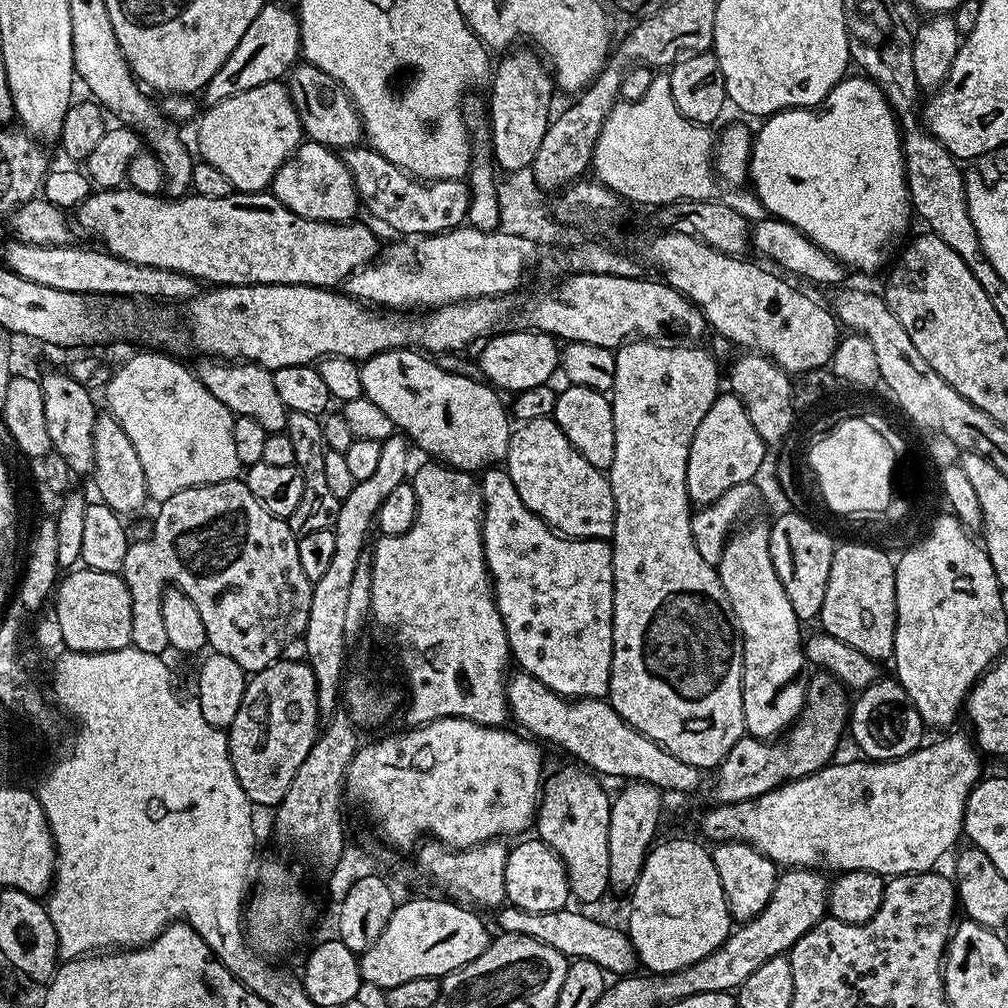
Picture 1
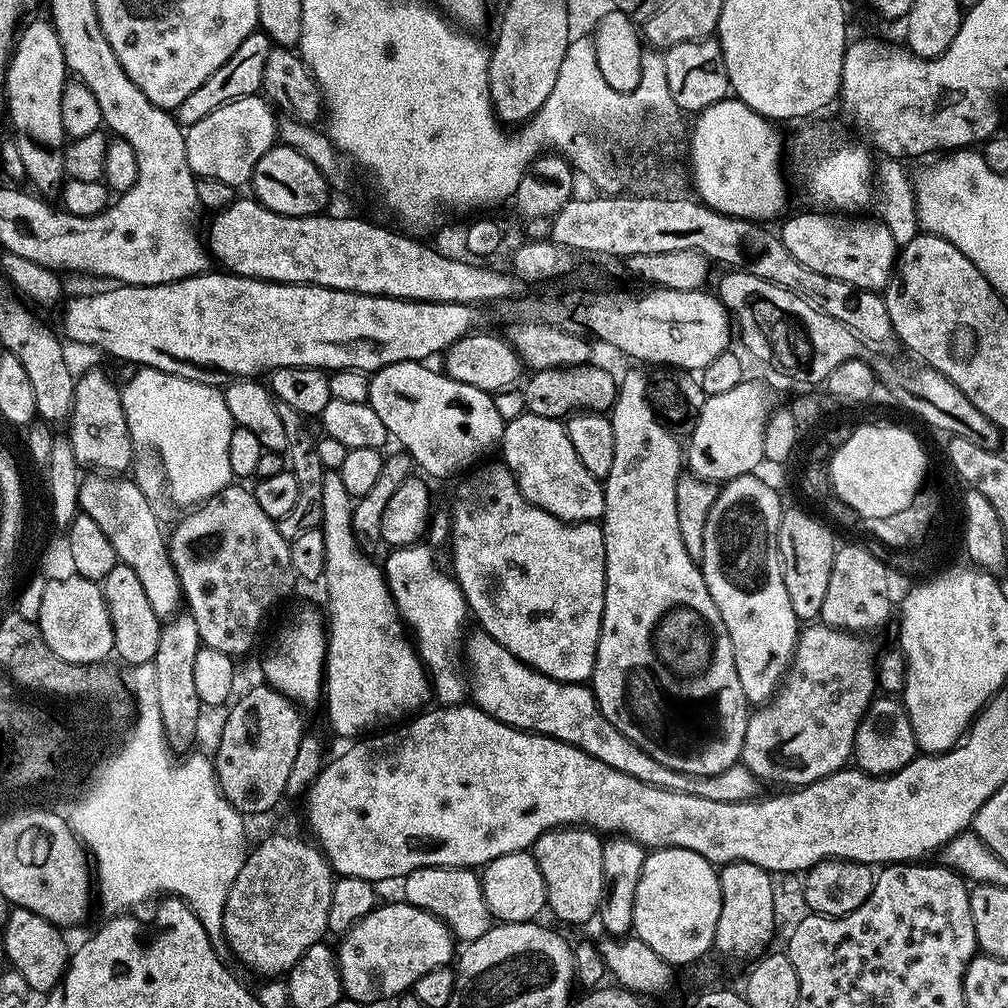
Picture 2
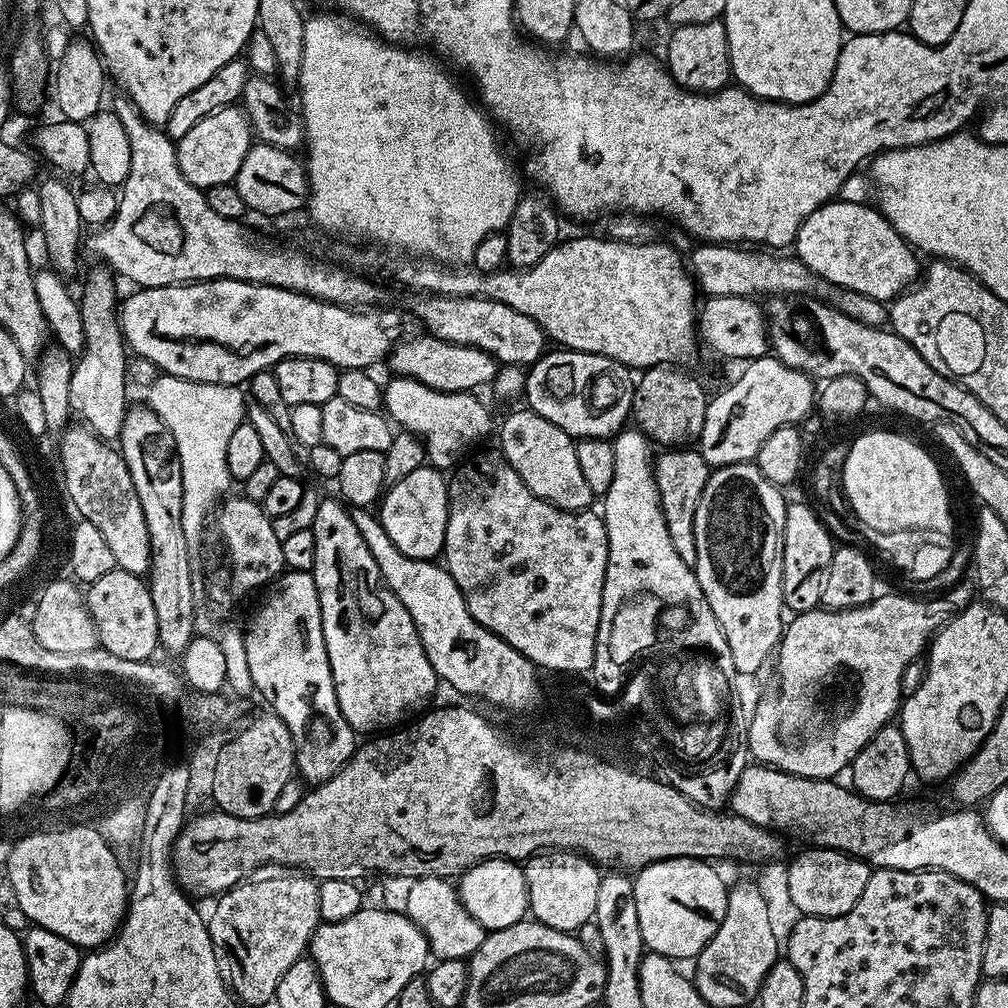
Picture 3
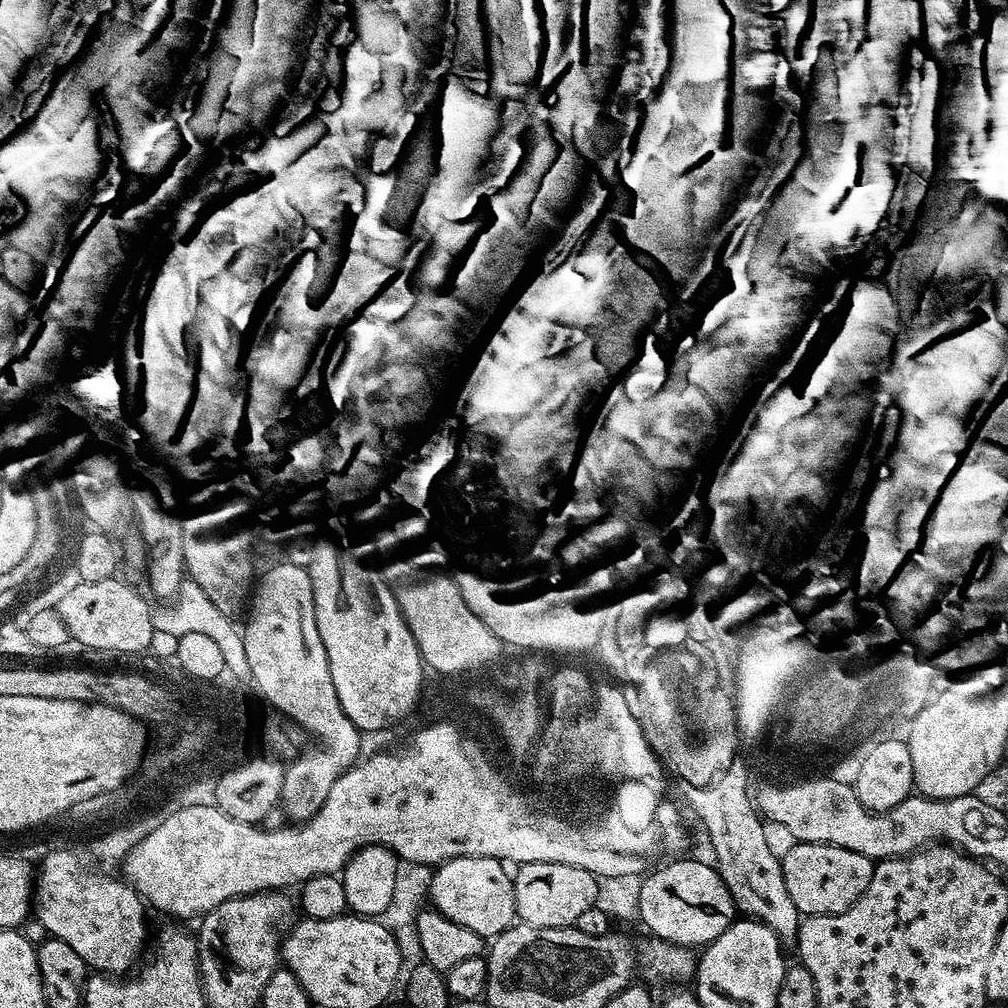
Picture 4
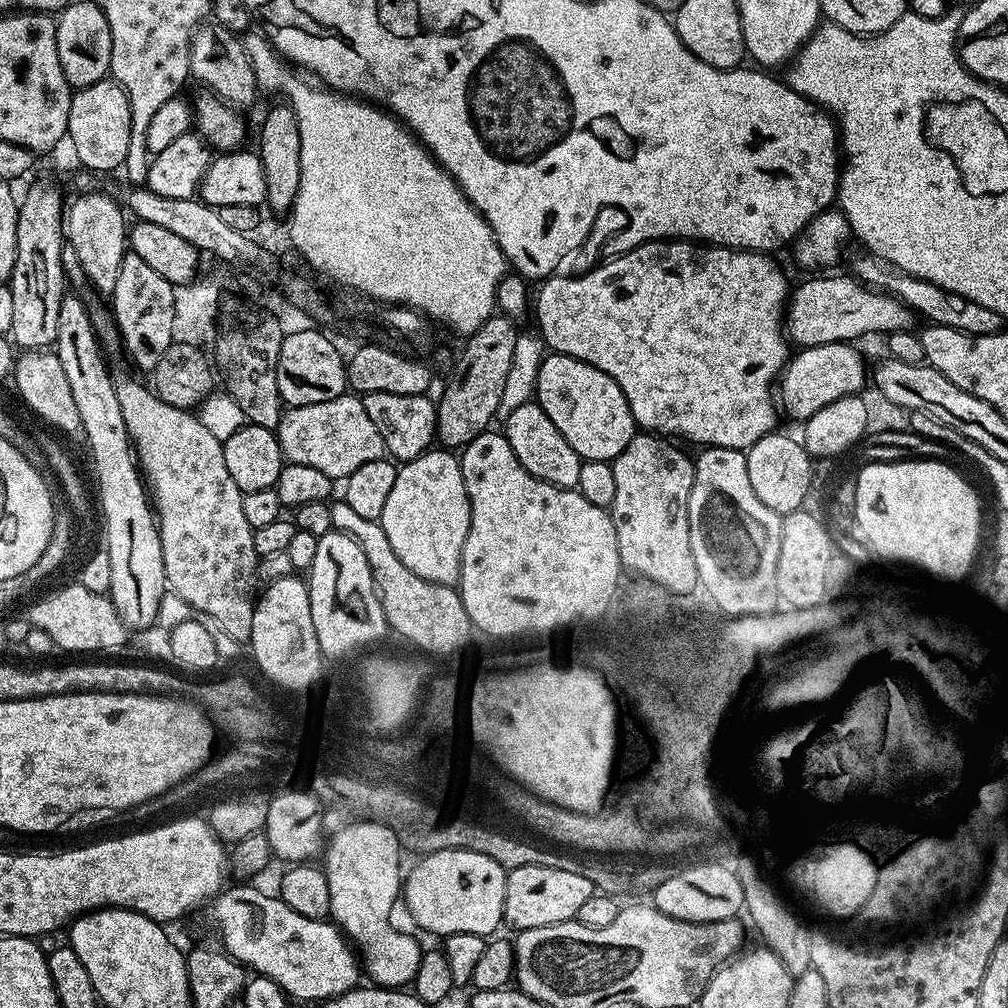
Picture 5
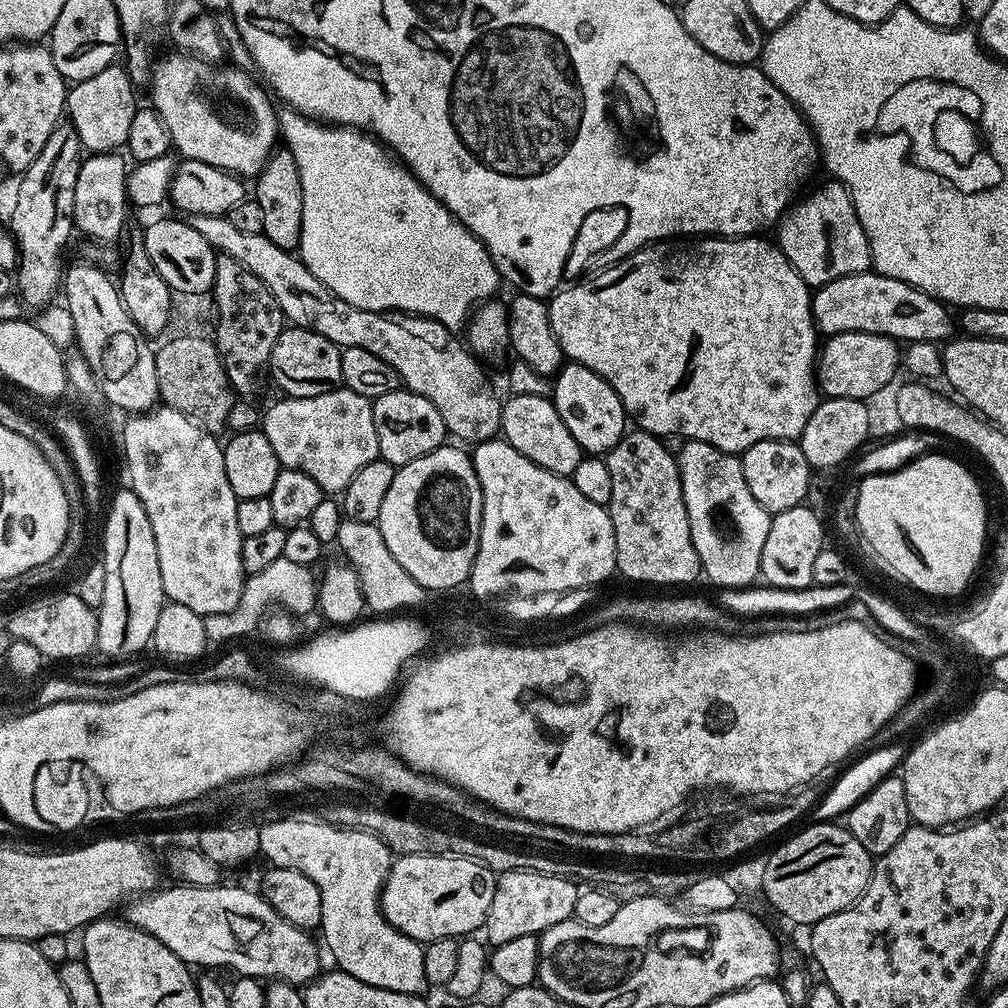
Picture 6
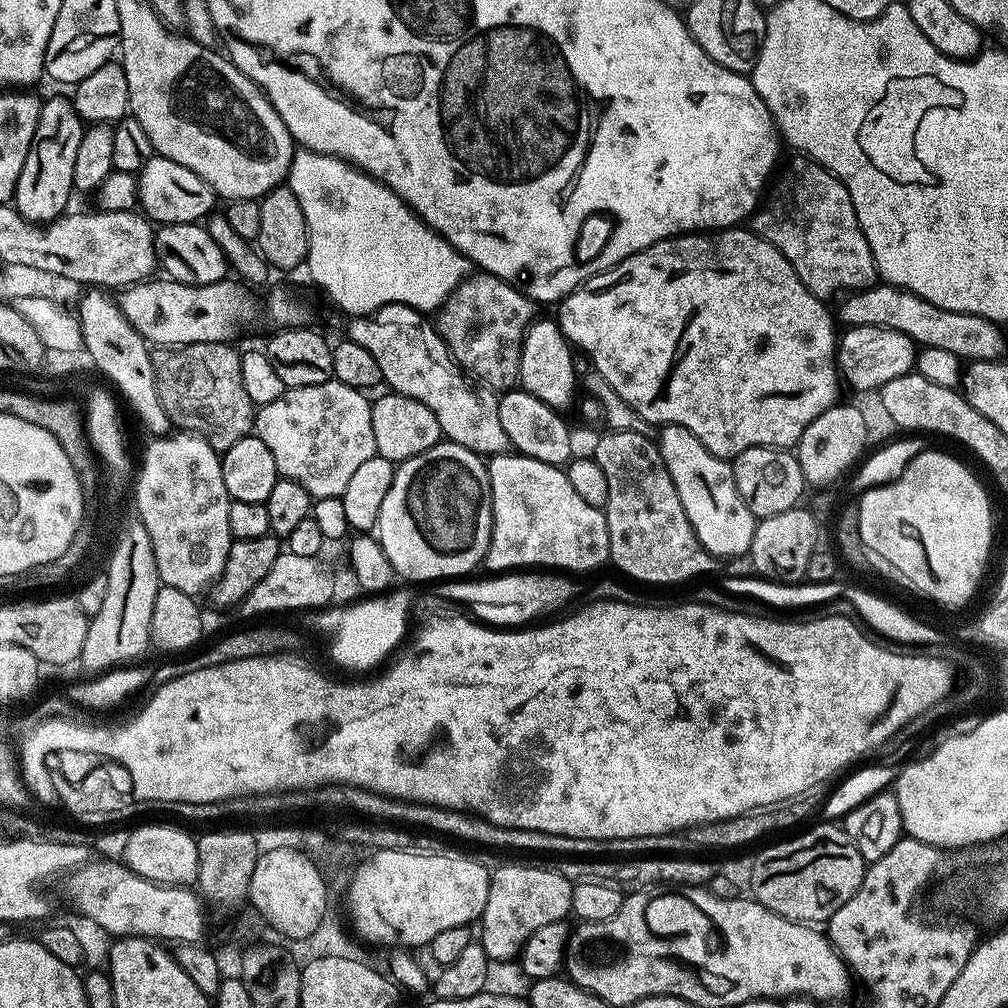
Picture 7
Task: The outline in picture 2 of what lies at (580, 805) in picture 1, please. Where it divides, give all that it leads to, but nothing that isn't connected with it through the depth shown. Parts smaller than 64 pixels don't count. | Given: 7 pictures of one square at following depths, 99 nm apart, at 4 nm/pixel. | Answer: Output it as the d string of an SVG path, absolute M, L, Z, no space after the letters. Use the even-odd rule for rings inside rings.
M583 826L552 828L542 833L532 844L532 857L538 862L546 882L547 911L552 911L562 923L584 924L599 913L604 897L603 849L601 833Z

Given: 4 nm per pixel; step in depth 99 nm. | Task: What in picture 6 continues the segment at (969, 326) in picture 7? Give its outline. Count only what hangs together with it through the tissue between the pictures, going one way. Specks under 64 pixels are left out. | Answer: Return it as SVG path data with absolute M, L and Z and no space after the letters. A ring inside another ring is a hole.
M869 270L866 272L859 272L858 274L850 274L838 278L829 284L819 285L812 292L812 316L816 319L816 327L825 337L837 336L843 332L865 332L866 334L878 334L879 336L891 336L897 342L930 342L934 345L939 345L941 342L947 342L953 339L954 332L952 332L952 324L954 328L954 316L951 316L949 305L942 300L936 300L930 294L926 294L922 290L918 290L914 286L910 286L906 282L902 282L898 278L886 278L880 272Z

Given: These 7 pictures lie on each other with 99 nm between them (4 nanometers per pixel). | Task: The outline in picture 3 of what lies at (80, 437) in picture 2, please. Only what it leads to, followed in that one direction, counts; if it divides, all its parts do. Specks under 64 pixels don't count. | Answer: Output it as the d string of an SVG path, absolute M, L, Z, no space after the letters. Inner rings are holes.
M96 266L84 284L84 293L80 296L80 328L84 331L84 353L81 354L80 361L77 359L73 363L72 377L70 378L72 416L100 439L109 442L119 441L124 415L128 413L130 407L128 388L124 385L124 379L128 376L129 353L126 351L124 335L120 329L116 283L118 283L117 277L107 267Z

